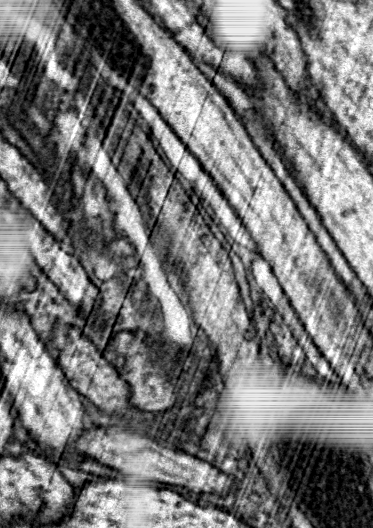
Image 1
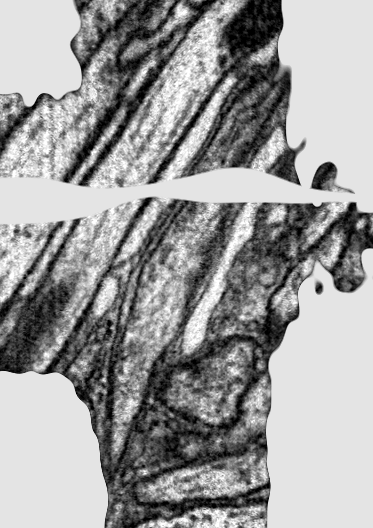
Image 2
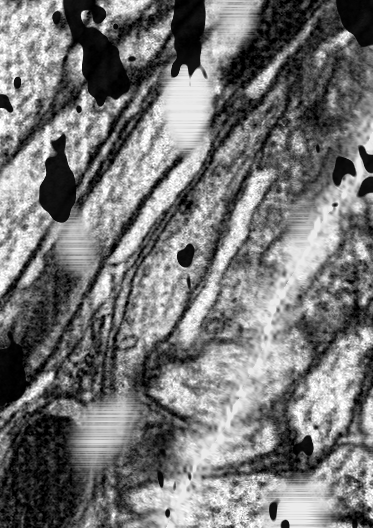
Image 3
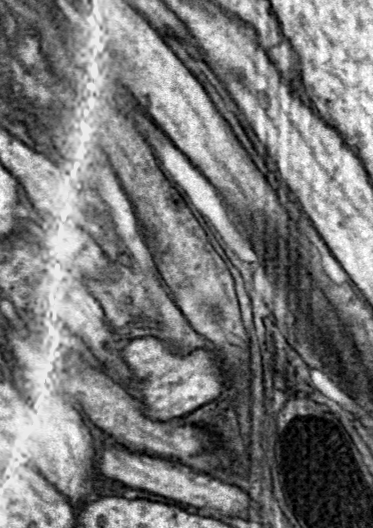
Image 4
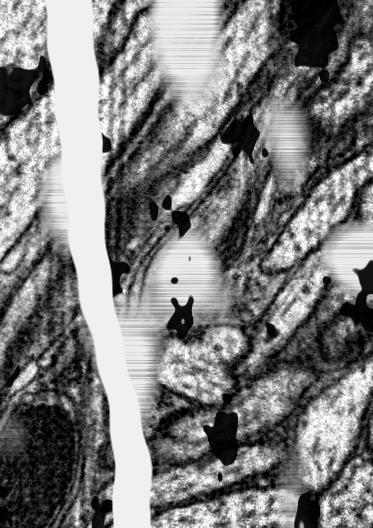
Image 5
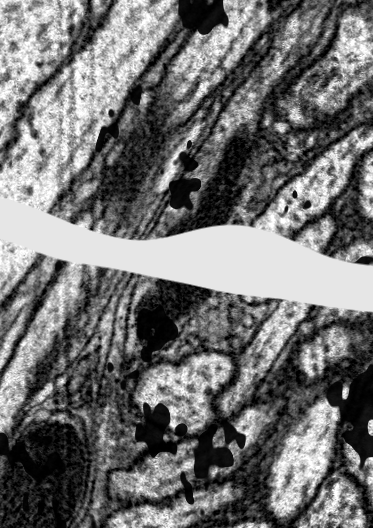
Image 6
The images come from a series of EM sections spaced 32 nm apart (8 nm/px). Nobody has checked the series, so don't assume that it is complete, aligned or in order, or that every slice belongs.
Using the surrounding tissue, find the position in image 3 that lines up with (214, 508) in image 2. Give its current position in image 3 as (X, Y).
(217, 478)

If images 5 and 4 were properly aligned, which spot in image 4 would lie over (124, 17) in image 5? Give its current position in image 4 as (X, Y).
(269, 30)

